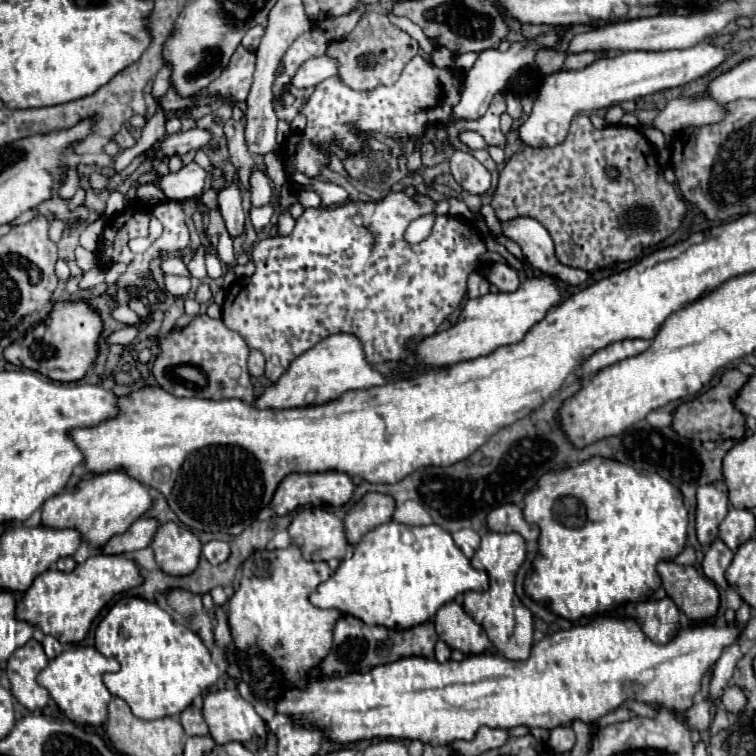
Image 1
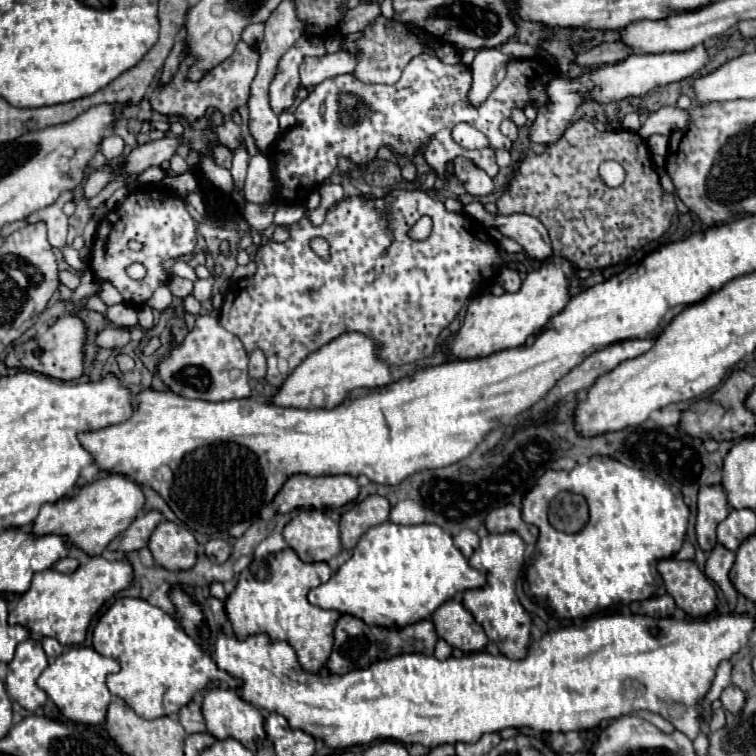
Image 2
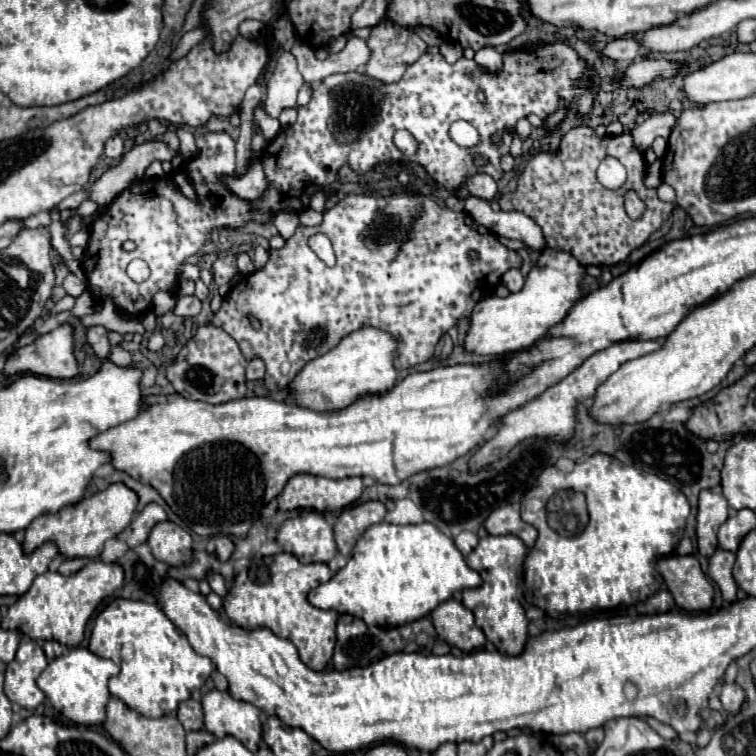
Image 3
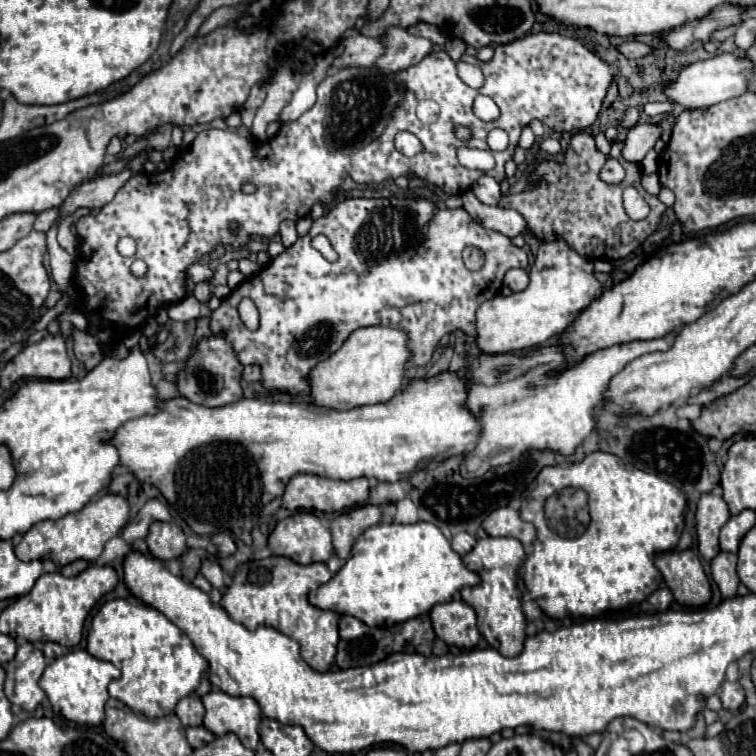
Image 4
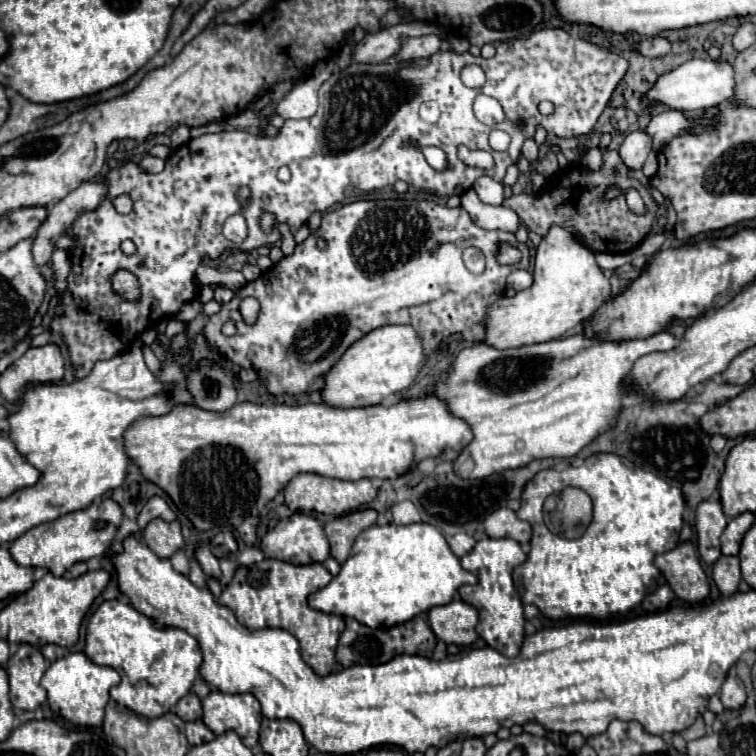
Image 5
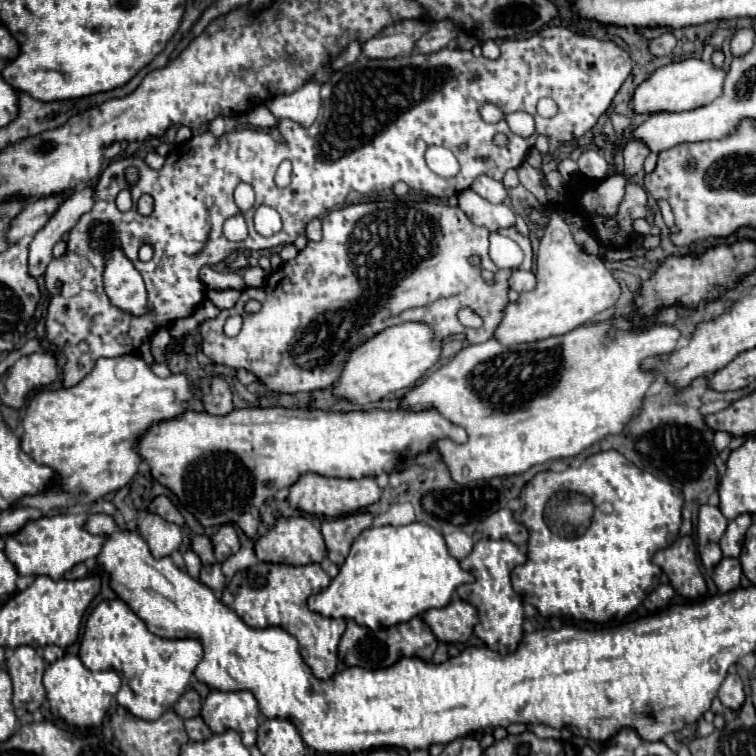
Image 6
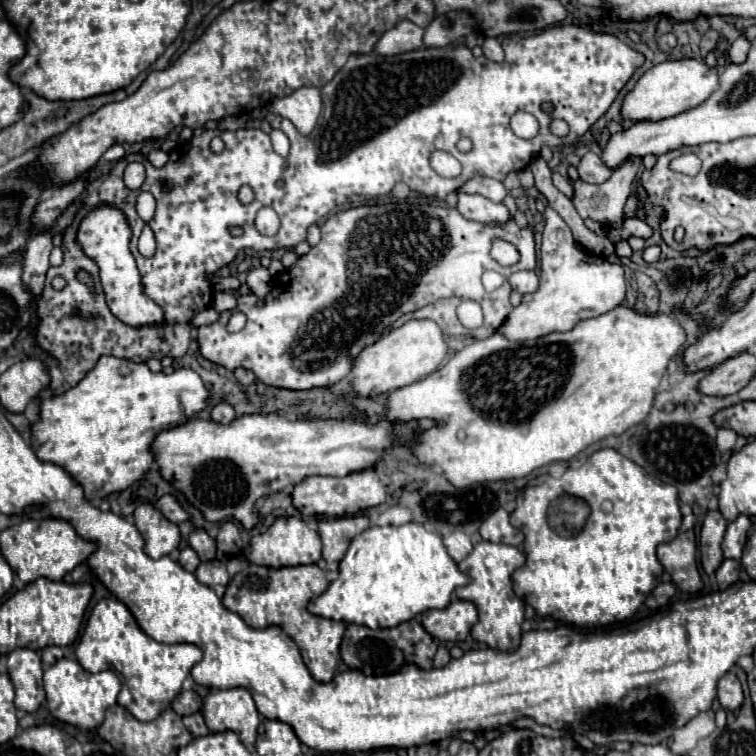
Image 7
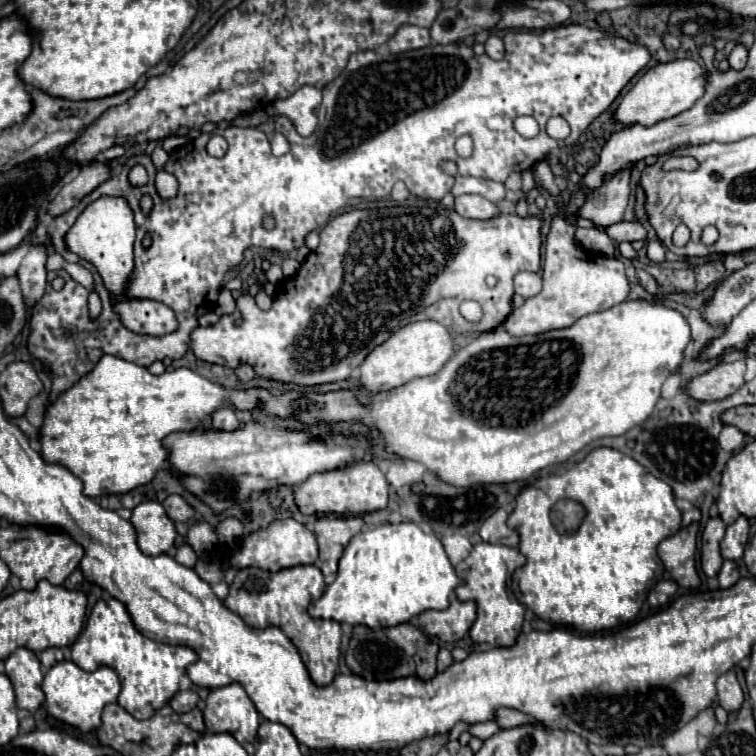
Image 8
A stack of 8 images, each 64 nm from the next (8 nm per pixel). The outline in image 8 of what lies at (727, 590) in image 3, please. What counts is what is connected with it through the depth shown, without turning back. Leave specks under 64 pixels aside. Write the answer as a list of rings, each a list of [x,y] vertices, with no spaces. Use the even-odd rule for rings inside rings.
[[[724,560],[720,572],[718,572],[718,582],[720,582],[720,588],[730,588],[732,584],[736,584],[736,580],[740,578],[738,574],[738,566],[734,560]]]

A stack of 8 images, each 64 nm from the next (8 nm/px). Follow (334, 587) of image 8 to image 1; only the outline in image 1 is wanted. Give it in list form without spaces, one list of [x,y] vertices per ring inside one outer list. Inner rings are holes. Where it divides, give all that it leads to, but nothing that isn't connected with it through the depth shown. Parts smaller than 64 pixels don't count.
[[[390,520],[356,544],[354,556],[340,562],[338,570],[310,594],[310,602],[352,614],[368,626],[408,630],[432,620],[440,606],[468,590],[486,592],[488,574],[472,568],[450,532],[438,524],[404,526]]]

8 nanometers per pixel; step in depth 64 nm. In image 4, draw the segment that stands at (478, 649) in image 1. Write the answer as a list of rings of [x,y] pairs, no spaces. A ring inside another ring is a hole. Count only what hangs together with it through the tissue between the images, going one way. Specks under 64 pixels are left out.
[[[462,600],[436,604],[430,612],[434,632],[440,640],[458,648],[474,648],[480,640],[476,614]]]

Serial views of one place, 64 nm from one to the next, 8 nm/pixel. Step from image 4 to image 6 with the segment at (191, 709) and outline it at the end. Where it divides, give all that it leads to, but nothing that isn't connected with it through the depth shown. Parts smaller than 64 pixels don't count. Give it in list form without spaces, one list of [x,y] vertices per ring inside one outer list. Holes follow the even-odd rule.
[[[186,690],[184,696],[172,706],[172,710],[182,718],[194,718],[194,716],[200,716],[200,706],[202,706],[202,700],[200,700],[198,692]]]

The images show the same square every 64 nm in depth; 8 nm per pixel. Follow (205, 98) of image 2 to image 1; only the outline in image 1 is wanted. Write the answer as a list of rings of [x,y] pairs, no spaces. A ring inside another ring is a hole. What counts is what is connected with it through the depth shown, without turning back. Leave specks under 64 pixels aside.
[[[238,46],[228,68],[224,68],[224,72],[202,94],[206,94],[206,96],[220,94],[228,100],[244,102],[248,98],[248,90],[252,86],[254,66],[256,66],[256,54],[246,50],[244,46]],[[170,88],[168,94],[162,98],[162,106],[164,106],[166,112],[170,112],[170,110],[178,110],[178,108],[186,108],[190,102],[192,102],[192,98],[184,100],[184,98],[180,98],[172,88]]]

